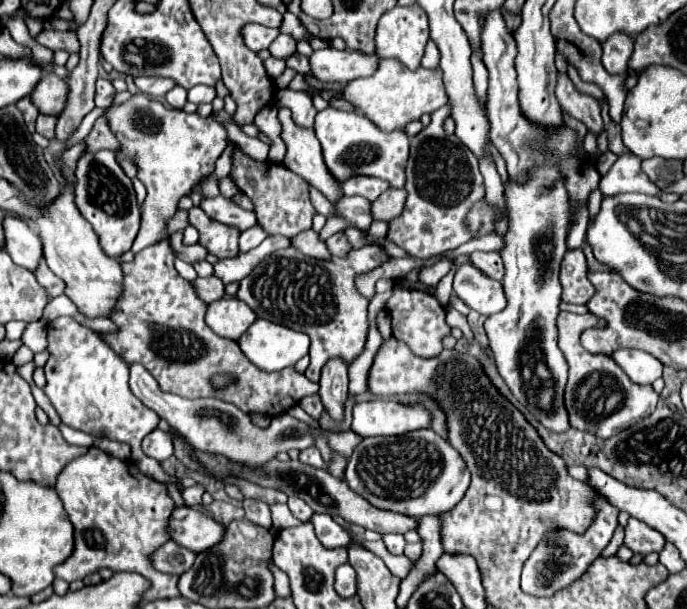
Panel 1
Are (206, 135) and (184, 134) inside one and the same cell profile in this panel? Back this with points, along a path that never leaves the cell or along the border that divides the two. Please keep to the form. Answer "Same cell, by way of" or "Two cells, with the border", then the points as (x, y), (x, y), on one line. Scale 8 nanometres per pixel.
Same cell, by way of (195, 134)

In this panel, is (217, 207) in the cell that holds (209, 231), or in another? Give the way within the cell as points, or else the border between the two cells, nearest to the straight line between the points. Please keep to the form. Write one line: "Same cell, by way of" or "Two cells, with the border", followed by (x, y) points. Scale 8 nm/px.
Two cells, with the border (201, 206), (202, 210), (210, 218), (235, 226), (241, 232)

